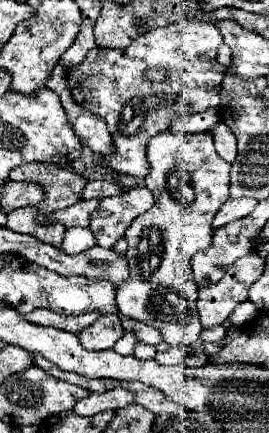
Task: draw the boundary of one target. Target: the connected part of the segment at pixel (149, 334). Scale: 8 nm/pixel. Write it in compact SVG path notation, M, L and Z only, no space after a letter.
M120 315L120 319L122 319L122 325L124 325L124 331L132 331L138 341L150 343L150 345L162 343L162 337L154 327L146 327L146 323L138 323L134 319L126 319L124 315Z

